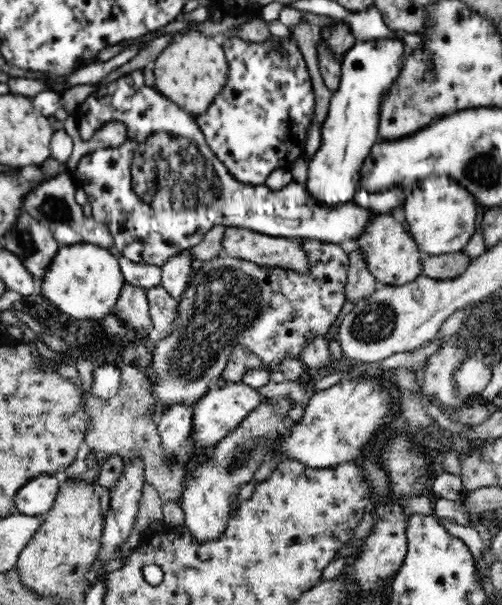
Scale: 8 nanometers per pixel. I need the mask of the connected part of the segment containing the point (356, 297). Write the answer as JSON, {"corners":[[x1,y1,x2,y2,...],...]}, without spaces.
{"corners":[[356,249,349,254,349,267,347,272,346,286,344,286,344,295,346,301,359,301,374,294,378,288,375,276,368,269,368,263,360,249]]}

